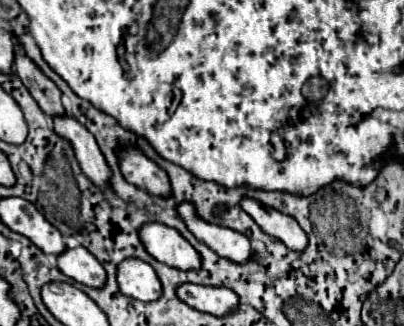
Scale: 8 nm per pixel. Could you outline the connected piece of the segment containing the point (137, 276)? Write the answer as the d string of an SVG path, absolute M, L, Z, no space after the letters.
M126 259L118 267L120 291L132 299L156 301L162 297L162 283L150 263L140 259Z

